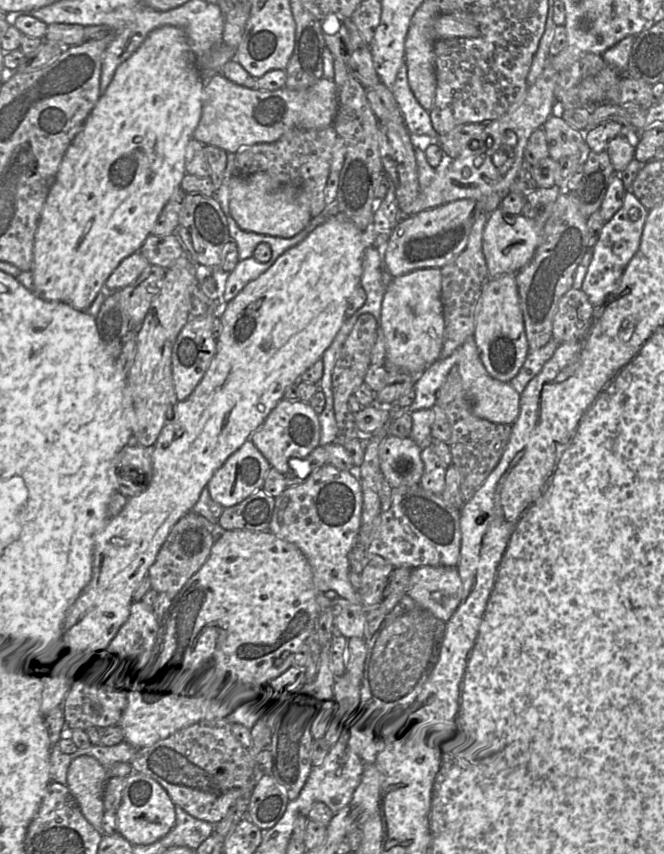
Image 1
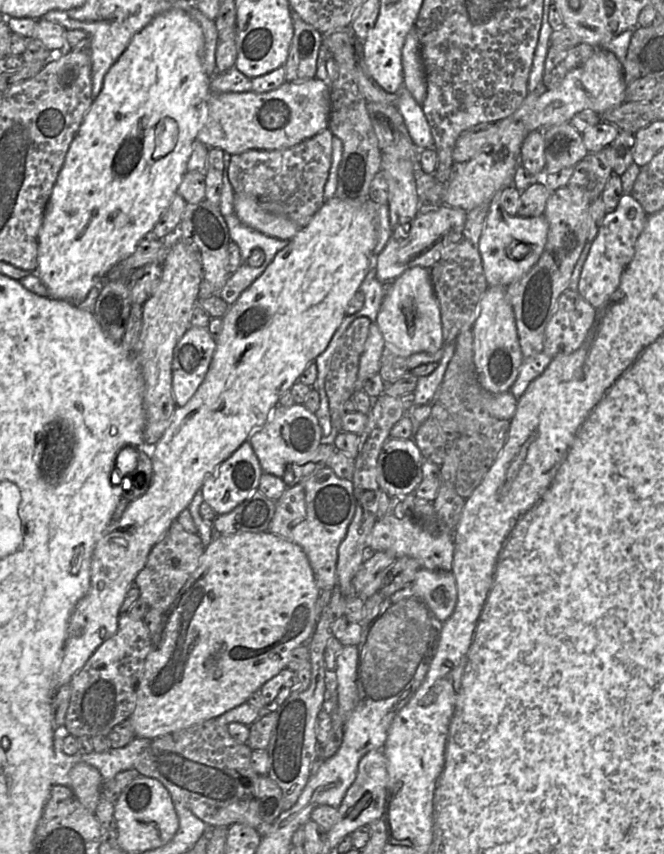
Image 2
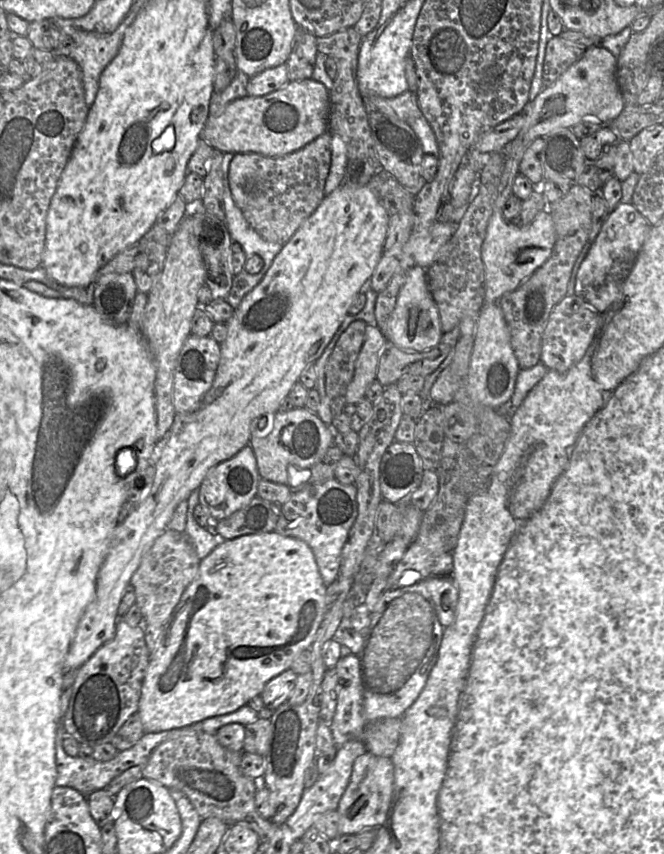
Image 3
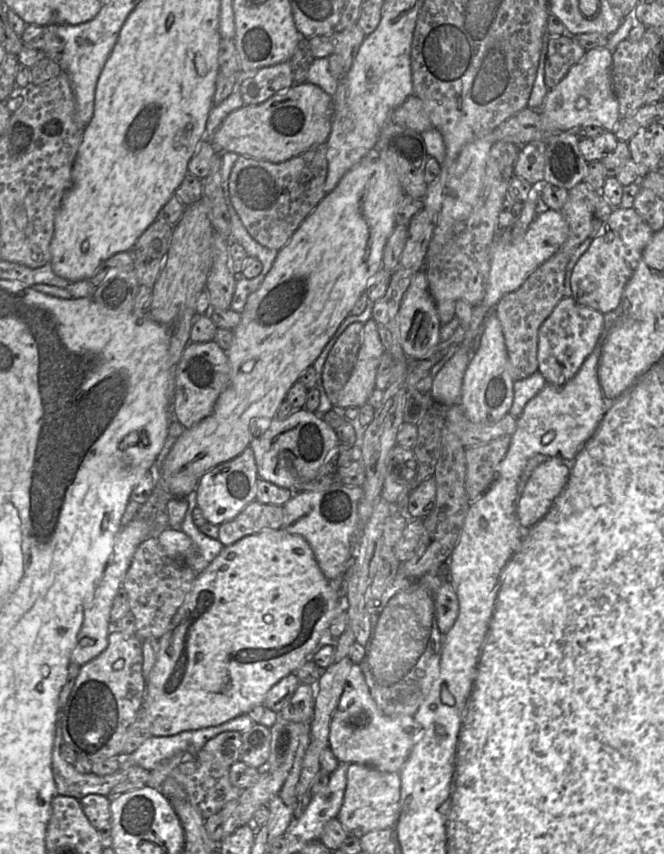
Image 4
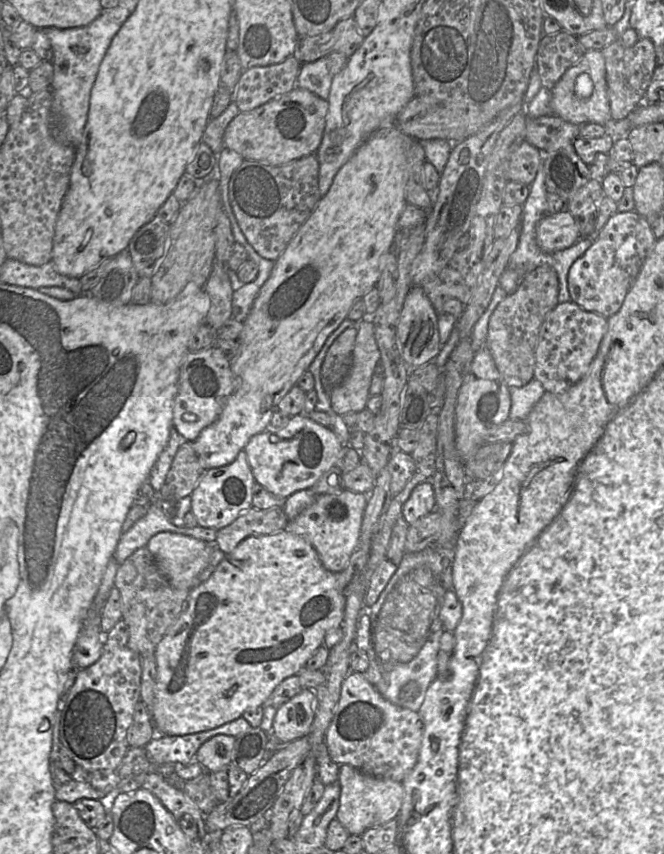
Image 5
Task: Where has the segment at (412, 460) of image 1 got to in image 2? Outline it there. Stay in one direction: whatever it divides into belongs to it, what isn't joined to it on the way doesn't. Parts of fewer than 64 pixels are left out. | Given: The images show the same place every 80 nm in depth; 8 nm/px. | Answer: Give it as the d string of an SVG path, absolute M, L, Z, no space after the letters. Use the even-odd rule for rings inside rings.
M388 438L377 463L378 485L390 497L415 492L422 481L423 457L413 438Z

